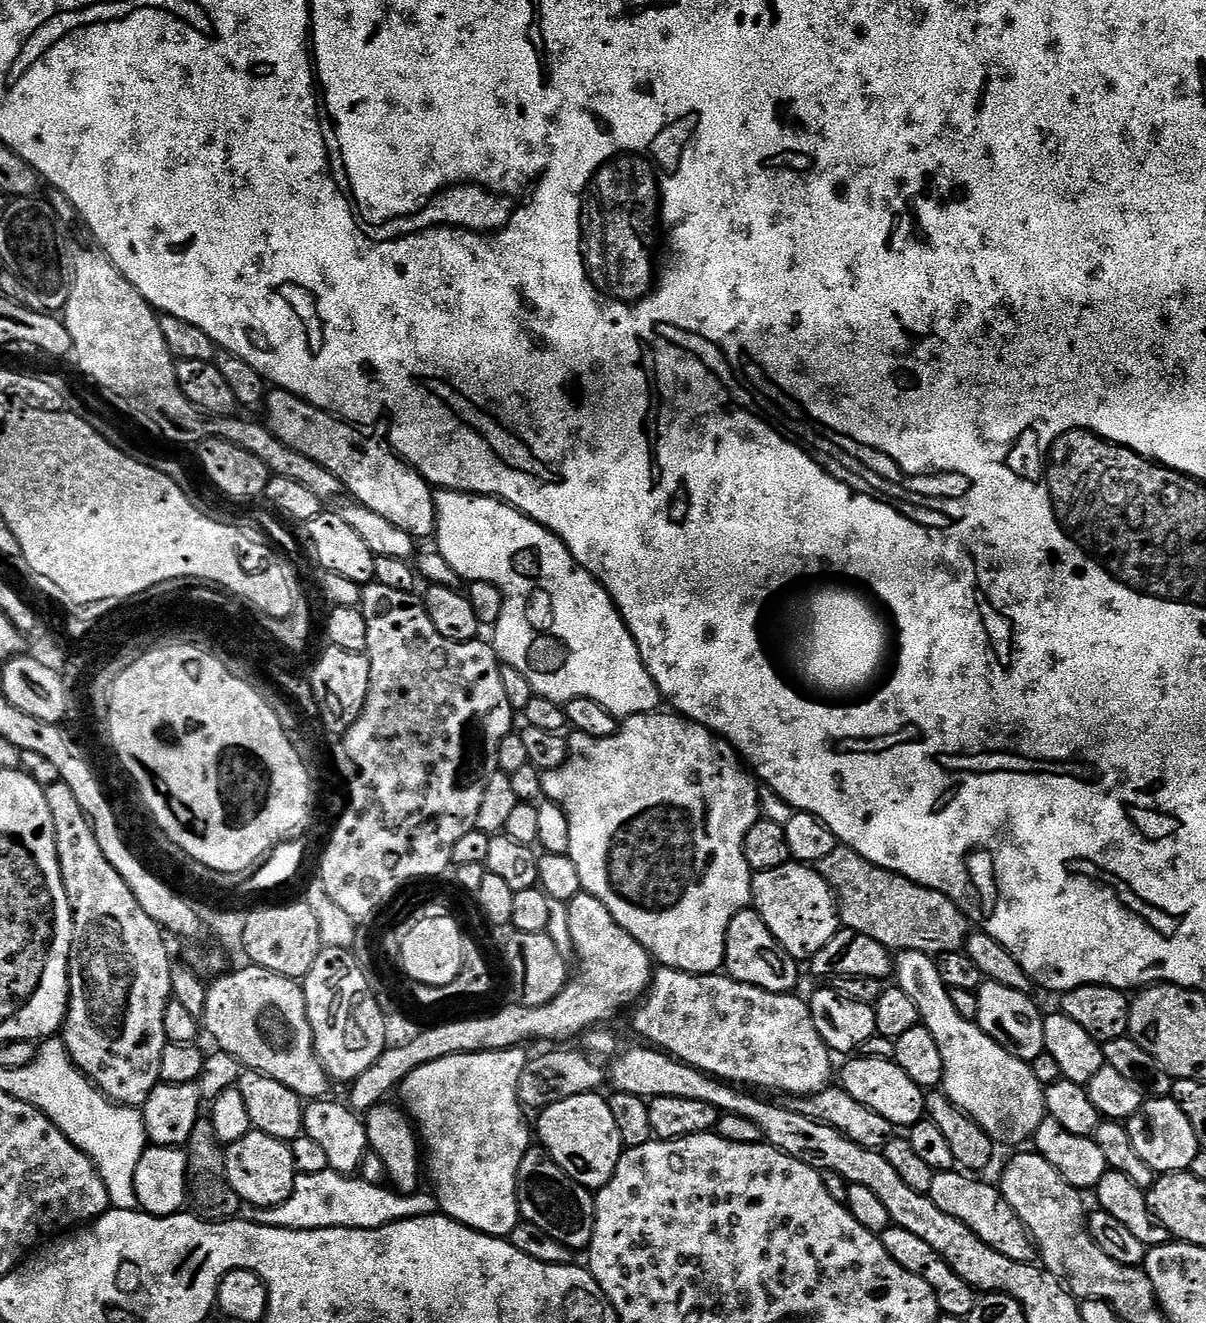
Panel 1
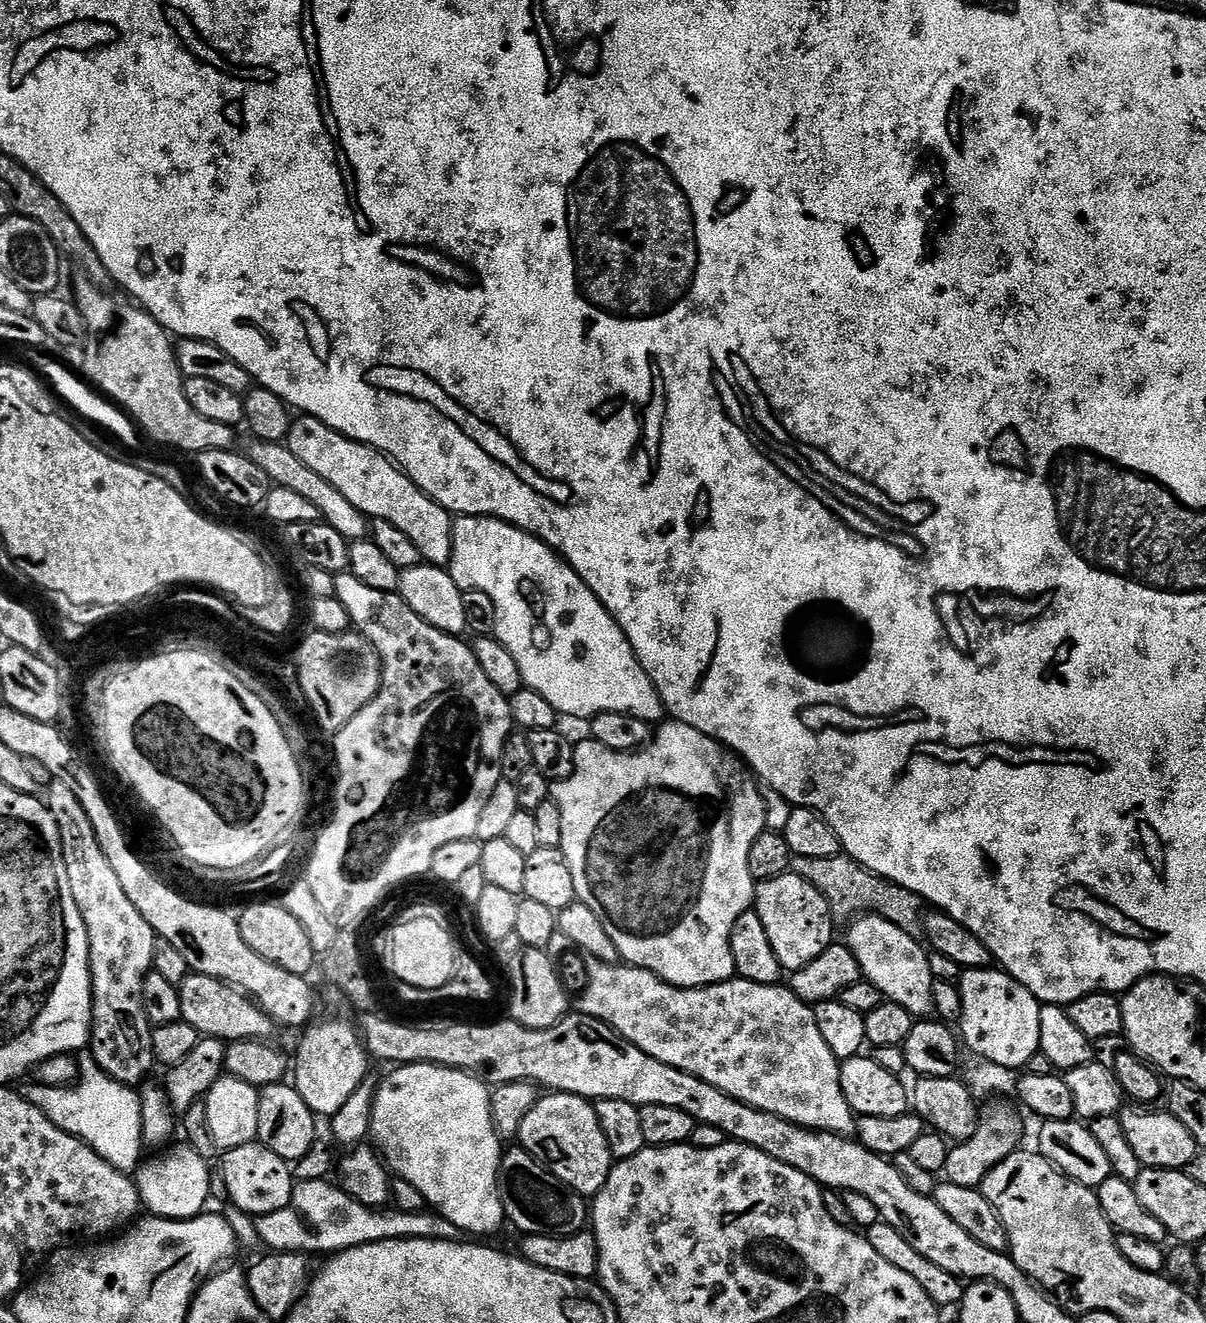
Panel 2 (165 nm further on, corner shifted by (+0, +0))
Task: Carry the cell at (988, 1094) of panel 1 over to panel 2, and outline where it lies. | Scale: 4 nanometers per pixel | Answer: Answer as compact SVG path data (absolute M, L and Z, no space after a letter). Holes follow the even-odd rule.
M865 914L853 921L846 937L848 949L858 958L863 979L882 990L885 1001L902 1006L913 1018L928 1018L932 1010L932 971L925 945L913 933L886 922L881 916Z

